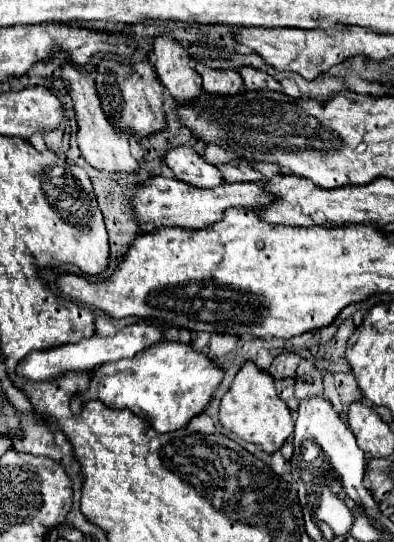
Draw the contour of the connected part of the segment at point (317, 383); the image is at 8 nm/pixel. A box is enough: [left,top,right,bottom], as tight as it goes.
[295,360,323,398]

